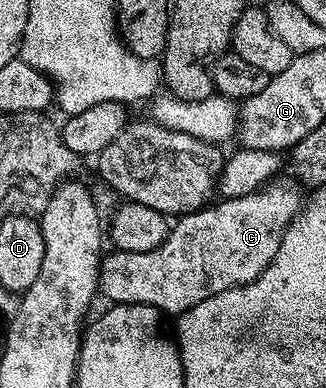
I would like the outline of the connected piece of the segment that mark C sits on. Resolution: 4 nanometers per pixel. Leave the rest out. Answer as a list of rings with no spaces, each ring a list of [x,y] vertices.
[[[271,182],[250,195],[223,198],[218,204],[210,203],[202,209],[179,216],[171,224],[167,239],[153,251],[112,251],[109,257],[107,254],[100,266],[99,292],[105,293],[109,302],[117,305],[154,306],[163,314],[179,315],[211,295],[248,285],[273,261],[285,231],[299,216],[304,203],[297,184],[278,182]]]

